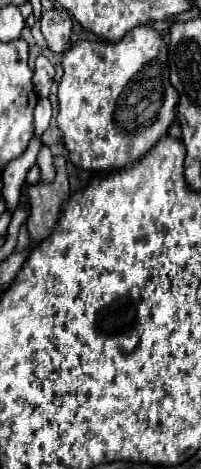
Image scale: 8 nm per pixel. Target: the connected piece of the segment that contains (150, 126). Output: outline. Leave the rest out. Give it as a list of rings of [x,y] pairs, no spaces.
[[[135,26],[117,44],[79,40],[63,54],[63,78],[59,82],[59,130],[63,132],[69,160],[83,170],[121,170],[139,162],[149,148],[167,134],[179,100],[169,82],[167,44],[149,26]]]

